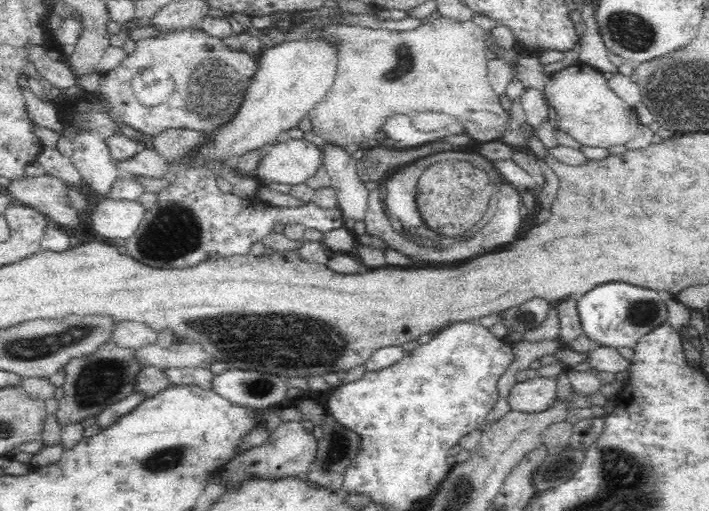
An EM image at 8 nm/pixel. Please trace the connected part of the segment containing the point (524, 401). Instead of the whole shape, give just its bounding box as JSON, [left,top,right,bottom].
[508,375,562,412]

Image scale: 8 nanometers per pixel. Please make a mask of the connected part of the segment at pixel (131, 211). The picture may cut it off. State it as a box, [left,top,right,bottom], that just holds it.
[91,196,145,240]

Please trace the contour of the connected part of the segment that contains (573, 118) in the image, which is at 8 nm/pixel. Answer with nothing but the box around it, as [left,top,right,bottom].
[542,62,640,149]

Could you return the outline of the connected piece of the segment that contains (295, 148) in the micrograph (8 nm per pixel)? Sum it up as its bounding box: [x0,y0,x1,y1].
[258,138,323,186]

